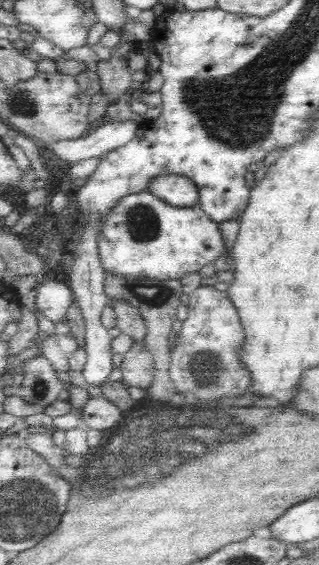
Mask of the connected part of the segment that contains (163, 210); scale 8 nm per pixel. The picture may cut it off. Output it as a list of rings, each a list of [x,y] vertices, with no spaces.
[[[150,191],[126,195],[106,213],[98,235],[102,268],[104,273],[122,277],[165,281],[199,272],[224,254],[231,262],[232,250],[226,248],[218,225],[199,203],[179,208],[164,203]]]

